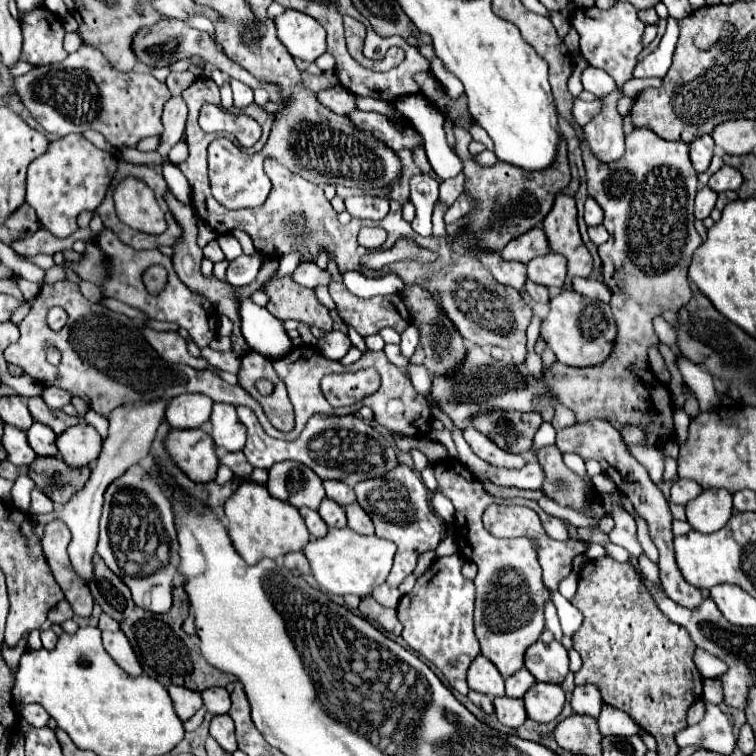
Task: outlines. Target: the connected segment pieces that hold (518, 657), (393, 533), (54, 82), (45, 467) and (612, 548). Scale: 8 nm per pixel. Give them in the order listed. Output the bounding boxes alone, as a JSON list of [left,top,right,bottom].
[[435,458,567,678],[355,464,443,588],[13,44,171,148],[27,454,91,506],[605,542,629,562]]

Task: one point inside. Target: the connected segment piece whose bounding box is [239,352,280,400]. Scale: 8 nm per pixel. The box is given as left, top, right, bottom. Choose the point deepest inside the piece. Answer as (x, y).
(254, 366)

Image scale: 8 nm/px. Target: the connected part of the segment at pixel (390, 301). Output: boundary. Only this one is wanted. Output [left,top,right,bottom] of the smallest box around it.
[329,286,409,338]

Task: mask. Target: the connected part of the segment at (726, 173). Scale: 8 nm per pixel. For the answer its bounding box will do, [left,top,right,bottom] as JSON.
[709,166,741,194]

